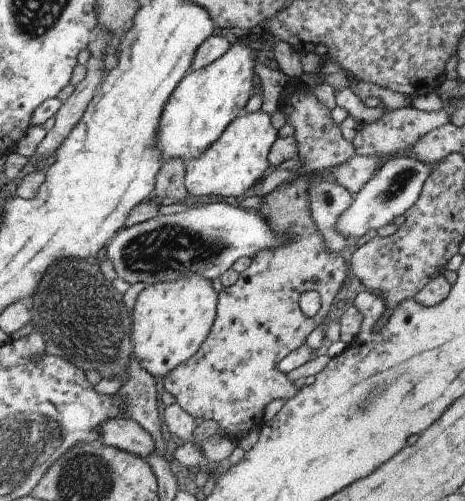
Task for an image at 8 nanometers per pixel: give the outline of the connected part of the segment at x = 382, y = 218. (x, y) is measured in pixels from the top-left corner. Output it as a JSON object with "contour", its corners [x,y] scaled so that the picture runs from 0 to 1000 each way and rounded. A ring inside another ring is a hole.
{"contour":[[[858,311],[828,323],[787,367],[761,389],[751,417],[731,431],[727,457],[740,471],[776,473],[794,457],[815,457],[845,445],[849,433],[867,429],[897,401],[931,329],[908,323],[892,311]]]}

